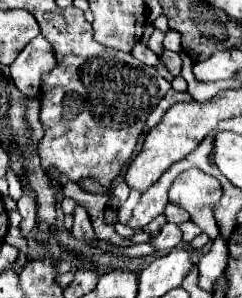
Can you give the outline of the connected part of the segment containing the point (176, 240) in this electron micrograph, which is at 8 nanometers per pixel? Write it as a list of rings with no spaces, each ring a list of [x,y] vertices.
[[[165,223],[159,231],[159,235],[147,235],[145,231],[139,231],[133,235],[135,243],[151,243],[155,247],[155,251],[167,251],[167,249],[175,249],[181,243],[181,231],[179,225],[175,223]]]

